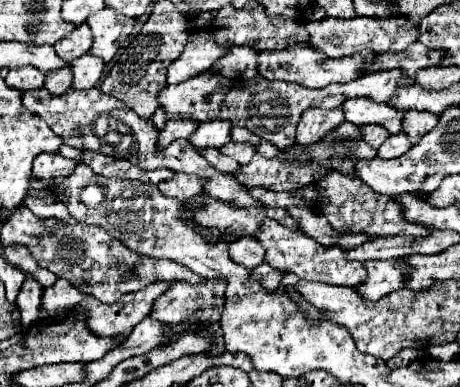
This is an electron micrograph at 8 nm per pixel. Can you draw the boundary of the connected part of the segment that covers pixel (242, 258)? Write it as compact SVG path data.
M240 237L240 241L232 241L230 257L238 265L252 269L264 261L264 247L254 237Z

